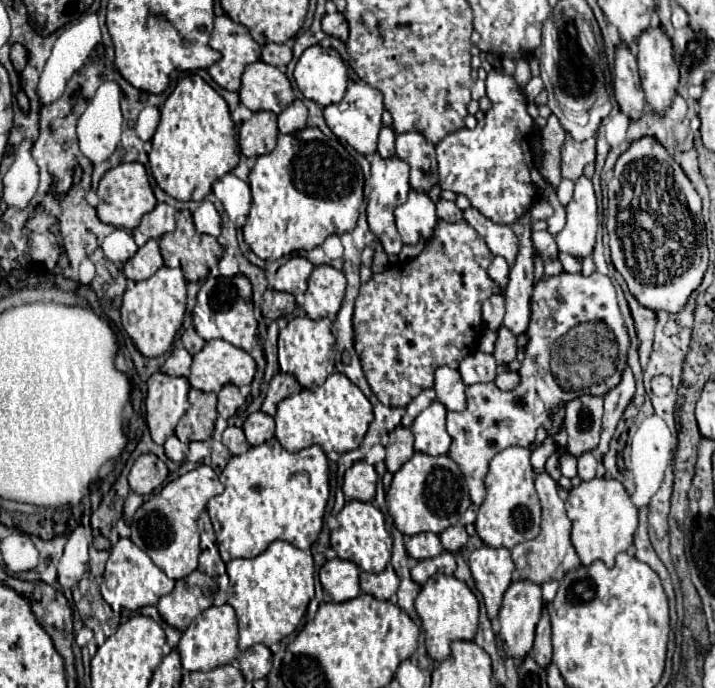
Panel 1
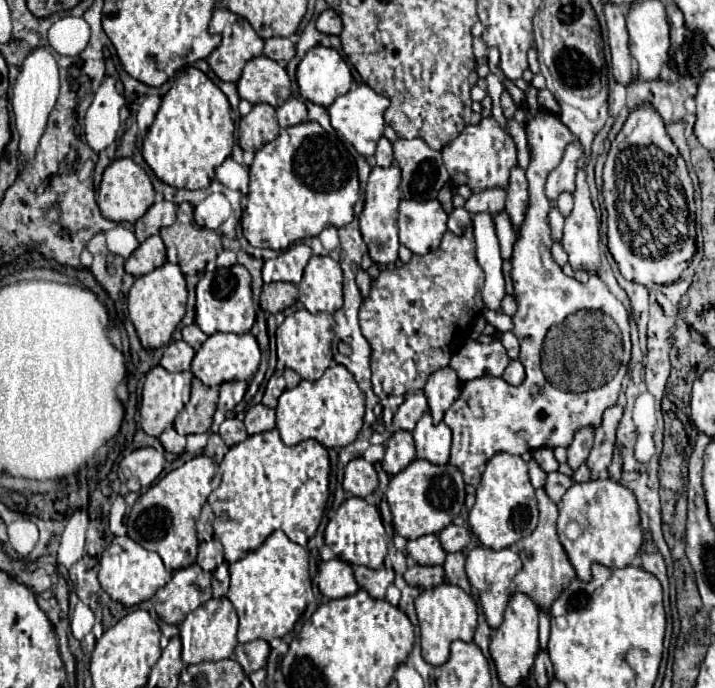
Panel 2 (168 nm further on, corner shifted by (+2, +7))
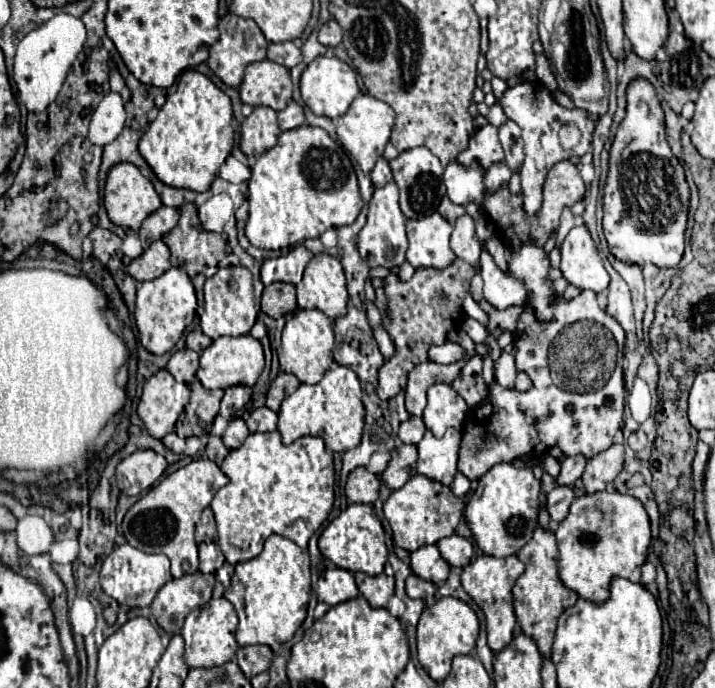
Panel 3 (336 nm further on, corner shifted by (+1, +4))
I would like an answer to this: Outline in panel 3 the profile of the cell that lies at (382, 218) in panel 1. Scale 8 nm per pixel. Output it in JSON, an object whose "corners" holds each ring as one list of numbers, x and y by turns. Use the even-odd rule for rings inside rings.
{"corners":[[394,181,386,183,384,187,376,187,374,195,368,203,368,221,362,227,362,231,358,233,358,251,362,255,362,259,370,265,370,267,394,267,394,265,402,265,406,261,404,253,406,253,406,217,402,215,400,207,398,207,398,185]]}

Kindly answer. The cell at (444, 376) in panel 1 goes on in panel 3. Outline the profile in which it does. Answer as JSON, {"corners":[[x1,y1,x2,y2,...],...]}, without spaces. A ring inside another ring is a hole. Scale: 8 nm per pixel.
{"corners":[[434,383,428,391,428,405,424,409,424,423,426,427,442,437,448,427,460,429,466,421,466,415,470,413,470,407,466,401,452,389,452,385,446,383]]}

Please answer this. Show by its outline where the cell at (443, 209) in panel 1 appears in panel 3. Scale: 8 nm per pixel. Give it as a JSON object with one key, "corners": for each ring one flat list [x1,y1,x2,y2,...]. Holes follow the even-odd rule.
{"corners":[[462,215,454,223,454,233,450,237,450,247,456,253,456,257,464,259,466,263,472,263,478,269,478,257,480,257,480,243,474,233,474,219,470,215]]}

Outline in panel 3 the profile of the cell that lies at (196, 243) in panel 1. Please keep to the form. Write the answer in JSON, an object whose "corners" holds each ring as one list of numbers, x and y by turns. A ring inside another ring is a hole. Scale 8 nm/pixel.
{"corners":[[186,203,180,207,180,221,168,234,163,237,164,243,170,249,170,262,174,267,182,267,192,279,210,267,210,273,216,273,218,264,226,256,226,241,218,233,202,231,198,225,196,205]]}

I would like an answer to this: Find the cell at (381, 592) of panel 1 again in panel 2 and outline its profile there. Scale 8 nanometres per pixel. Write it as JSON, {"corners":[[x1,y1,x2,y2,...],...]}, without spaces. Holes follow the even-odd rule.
{"corners":[[365,566,355,568,357,584,377,600,385,598,385,590,389,584,393,584,393,578,395,578,395,572,387,568,379,568,379,570,371,570]]}

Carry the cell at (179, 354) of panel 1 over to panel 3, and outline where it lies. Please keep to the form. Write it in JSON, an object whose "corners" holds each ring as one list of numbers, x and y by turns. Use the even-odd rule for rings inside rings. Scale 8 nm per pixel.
{"corners":[[188,347,178,349,170,357,166,369,172,373,172,377,176,381,190,383,192,377,194,377,194,373,196,373,196,369,198,369,198,353,196,351,190,351]]}

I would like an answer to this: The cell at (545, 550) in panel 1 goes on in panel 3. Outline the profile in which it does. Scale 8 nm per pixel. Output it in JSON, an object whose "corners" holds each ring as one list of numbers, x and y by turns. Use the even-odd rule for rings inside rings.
{"corners":[[542,525,536,527,534,537,516,553,518,559,526,565,526,571,516,579,516,585,512,589,514,595,514,611,518,625,526,635,530,635,542,655,550,655,554,633,556,633,556,621,558,615,576,603,578,595,568,589,560,575,558,575,558,549,556,549,556,535,550,529,544,529]]}

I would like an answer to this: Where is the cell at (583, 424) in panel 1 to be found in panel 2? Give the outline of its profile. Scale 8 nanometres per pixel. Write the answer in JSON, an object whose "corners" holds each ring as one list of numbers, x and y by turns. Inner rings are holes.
{"corners":[[581,428,577,434,575,434,575,440,573,444,569,446,569,458,567,458,567,464,571,466,571,470,577,470,589,456,589,450,593,446,593,428]]}

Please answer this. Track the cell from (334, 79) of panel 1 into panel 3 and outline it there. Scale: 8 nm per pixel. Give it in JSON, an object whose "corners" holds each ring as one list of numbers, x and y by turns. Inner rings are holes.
{"corners":[[320,55,318,59,310,61,308,67,304,69,300,79,300,91,302,91,304,103,312,109,314,115,326,115,330,119,336,119,348,111,350,103,354,101,360,89,358,89,356,73,344,61,340,61,338,57]]}

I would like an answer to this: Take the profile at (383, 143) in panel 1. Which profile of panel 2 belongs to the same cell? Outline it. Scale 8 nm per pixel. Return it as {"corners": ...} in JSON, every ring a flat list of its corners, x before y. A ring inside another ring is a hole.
{"corners":[[385,136,377,144,375,160,377,160,377,166,381,166,381,168,389,168,393,164,393,146]]}

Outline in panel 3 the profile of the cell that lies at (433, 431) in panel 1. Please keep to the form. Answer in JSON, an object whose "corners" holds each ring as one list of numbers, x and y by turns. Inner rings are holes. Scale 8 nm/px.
{"corners":[[448,429,440,439,426,431,422,441,418,443,418,473,444,485,450,485,456,475,458,445,458,429]]}

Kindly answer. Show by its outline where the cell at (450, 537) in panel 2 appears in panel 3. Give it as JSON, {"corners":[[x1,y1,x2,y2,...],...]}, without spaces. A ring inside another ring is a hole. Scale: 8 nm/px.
{"corners":[[456,533,440,539,438,549,440,549,442,557,448,561,448,565,454,565,454,567,464,567,466,563,470,563,470,559,474,555,472,543,466,537,460,537]]}

